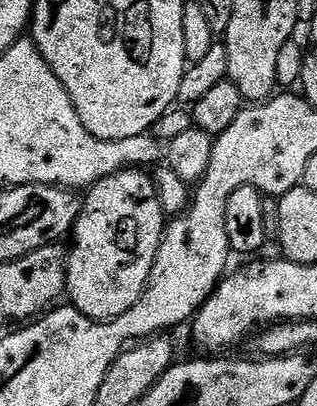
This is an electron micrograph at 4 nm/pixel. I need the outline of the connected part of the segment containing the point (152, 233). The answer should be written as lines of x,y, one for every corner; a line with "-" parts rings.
141,168
121,169
90,186
72,230
74,242
68,245
65,296
69,304
93,321
124,315
148,283
167,224
155,180

